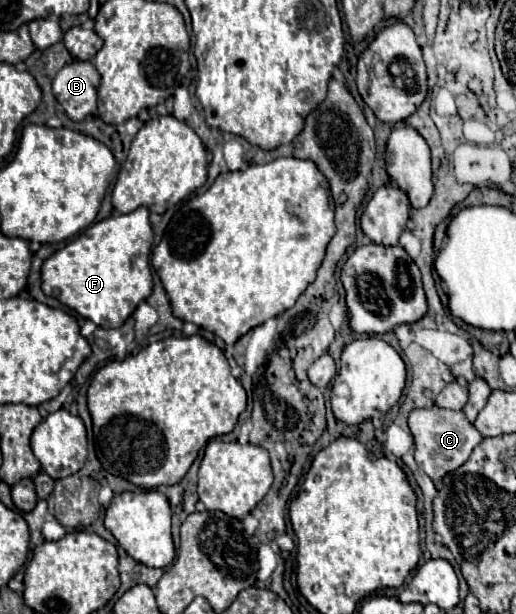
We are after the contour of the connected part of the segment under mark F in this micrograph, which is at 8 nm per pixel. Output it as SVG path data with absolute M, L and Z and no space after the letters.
M143 206L129 214L117 214L95 222L43 262L43 292L83 318L93 320L99 328L119 328L133 314L137 304L151 294L151 244L153 230L149 224L149 210Z

